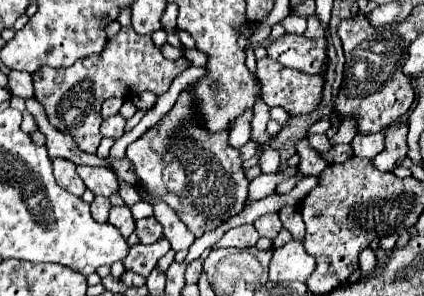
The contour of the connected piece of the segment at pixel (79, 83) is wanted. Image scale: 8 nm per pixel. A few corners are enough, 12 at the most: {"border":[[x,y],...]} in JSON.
{"border":[[122,27],[100,55],[32,75],[48,121],[100,145],[110,95],[168,91],[186,59]]}

